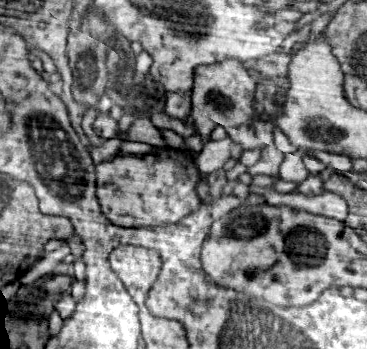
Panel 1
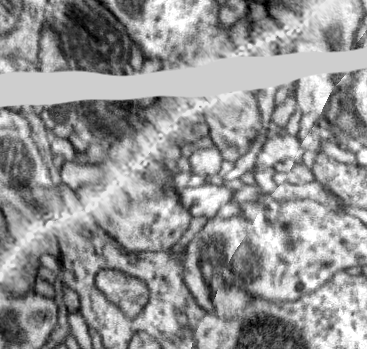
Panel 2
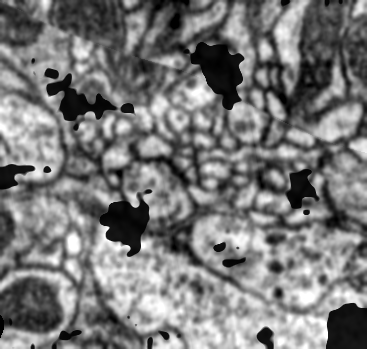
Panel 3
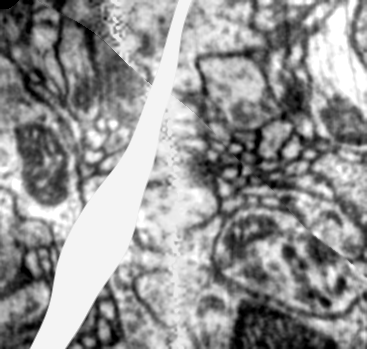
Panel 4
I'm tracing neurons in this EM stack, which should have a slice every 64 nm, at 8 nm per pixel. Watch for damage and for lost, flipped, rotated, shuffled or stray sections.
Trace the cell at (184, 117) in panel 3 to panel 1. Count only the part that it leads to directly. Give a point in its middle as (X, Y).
(177, 108)

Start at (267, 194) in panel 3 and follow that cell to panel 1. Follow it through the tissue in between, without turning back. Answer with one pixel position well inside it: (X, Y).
(312, 187)

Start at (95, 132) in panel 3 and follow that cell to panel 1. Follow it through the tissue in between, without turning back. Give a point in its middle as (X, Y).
(107, 128)

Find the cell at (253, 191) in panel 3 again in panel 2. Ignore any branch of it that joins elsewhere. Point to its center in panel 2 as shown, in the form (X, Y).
(252, 193)

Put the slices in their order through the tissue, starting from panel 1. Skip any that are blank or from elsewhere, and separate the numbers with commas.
1, 4, 2, 3

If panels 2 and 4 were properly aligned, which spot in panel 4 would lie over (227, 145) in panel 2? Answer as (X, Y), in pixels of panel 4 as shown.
(233, 116)

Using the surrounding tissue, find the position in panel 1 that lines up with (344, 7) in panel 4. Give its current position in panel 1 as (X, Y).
(326, 12)

